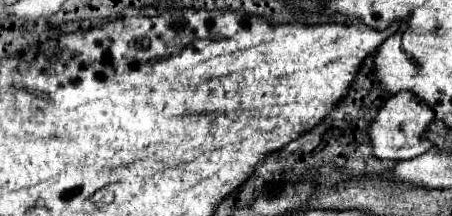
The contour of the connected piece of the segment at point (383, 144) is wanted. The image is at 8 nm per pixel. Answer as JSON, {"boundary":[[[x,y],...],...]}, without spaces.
{"boundary":[[[399,93],[399,95],[391,95],[379,109],[375,119],[369,125],[369,141],[371,141],[371,151],[377,159],[389,161],[389,163],[397,163],[403,159],[411,159],[417,157],[421,153],[425,153],[427,149],[431,149],[433,145],[429,141],[423,141],[423,131],[427,129],[427,125],[433,121],[435,113],[429,105],[425,105],[423,101],[419,101],[413,93]]]}

